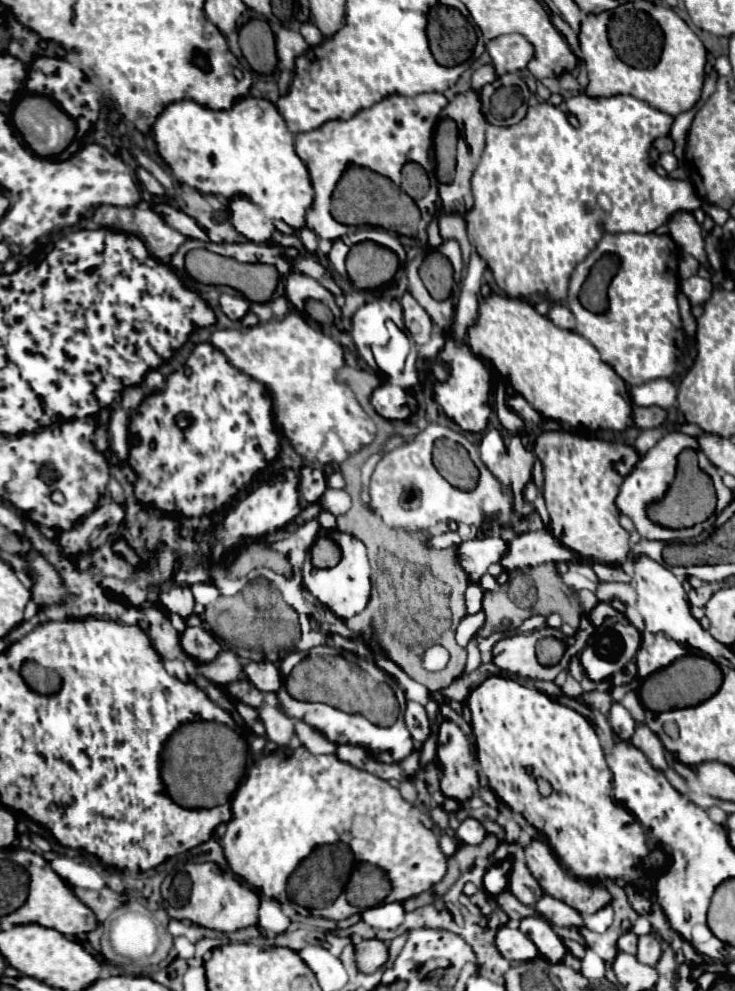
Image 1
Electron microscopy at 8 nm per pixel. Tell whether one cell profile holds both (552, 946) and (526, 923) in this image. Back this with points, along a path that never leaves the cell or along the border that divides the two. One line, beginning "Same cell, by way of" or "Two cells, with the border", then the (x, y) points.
Same cell, by way of (548, 933)

